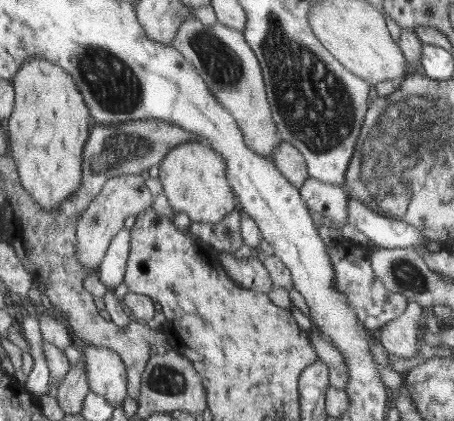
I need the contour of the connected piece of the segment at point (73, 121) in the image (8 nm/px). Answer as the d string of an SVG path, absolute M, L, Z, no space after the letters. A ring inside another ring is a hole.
M30 58L12 78L14 87L13 112L7 119L9 145L12 156L18 168L18 176L26 192L38 202L38 206L46 212L57 212L58 206L72 194L80 190L83 178L83 151L91 136L92 118L88 114L80 88L76 86L75 78L64 68L42 60Z

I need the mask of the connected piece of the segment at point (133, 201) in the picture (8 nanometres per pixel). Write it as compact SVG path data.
M120 174L109 178L92 204L80 213L79 220L76 221L76 238L79 240L75 249L76 258L80 258L88 270L99 268L112 238L124 227L126 218L141 216L152 207L153 199L154 196L141 175Z

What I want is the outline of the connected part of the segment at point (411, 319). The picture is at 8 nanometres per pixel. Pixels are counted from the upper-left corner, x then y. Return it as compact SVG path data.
M409 302L400 317L388 322L381 329L380 342L388 353L399 357L414 356L418 350L416 334L422 322L422 305Z

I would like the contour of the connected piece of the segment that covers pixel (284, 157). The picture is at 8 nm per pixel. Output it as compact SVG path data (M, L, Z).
M281 141L272 155L274 155L275 165L286 176L288 182L292 183L292 186L299 188L304 185L309 176L307 161L301 151L292 144Z

